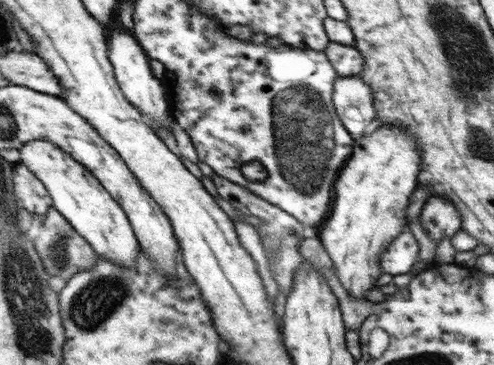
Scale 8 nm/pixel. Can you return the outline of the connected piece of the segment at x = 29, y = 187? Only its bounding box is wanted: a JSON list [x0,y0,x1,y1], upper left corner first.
[12,165,53,214]

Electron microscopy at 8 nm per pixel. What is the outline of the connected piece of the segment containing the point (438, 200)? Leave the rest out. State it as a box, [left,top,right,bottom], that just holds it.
[419,196,462,243]

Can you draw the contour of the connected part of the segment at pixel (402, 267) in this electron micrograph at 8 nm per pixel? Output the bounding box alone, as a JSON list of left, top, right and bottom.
[381,229,420,278]

